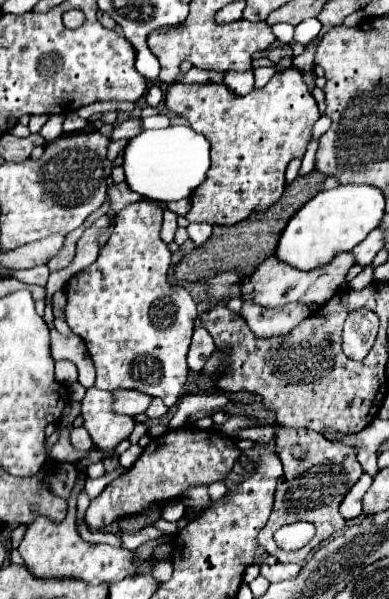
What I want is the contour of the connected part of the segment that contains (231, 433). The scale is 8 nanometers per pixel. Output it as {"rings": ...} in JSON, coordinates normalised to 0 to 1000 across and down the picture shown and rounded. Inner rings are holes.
{"rings":[[[599,691],[589,694],[589,701],[568,711],[558,711],[558,718],[589,731],[614,735],[614,718],[630,718],[640,711],[697,711],[702,725],[707,725],[707,751],[728,771],[728,795],[712,801],[712,818],[707,818],[707,838],[702,838],[702,851],[697,861],[686,868],[686,875],[666,885],[661,891],[661,908],[697,928],[707,928],[717,938],[758,938],[774,942],[789,935],[789,928],[799,925],[805,915],[815,915],[830,902],[841,902],[851,891],[861,891],[866,885],[882,885],[887,878],[887,865],[877,865],[871,858],[871,841],[882,838],[887,825],[892,825],[892,808],[897,815],[928,798],[933,785],[918,771],[918,755],[902,745],[887,741],[866,741],[866,738],[846,738],[835,735],[820,721],[794,718],[794,715],[738,715],[722,711],[712,705],[681,705],[681,701],[661,701],[661,698],[640,698],[640,694],[614,694]],[[769,745],[784,761],[779,765],[758,765],[753,761],[753,748]],[[763,868],[789,868],[799,871],[815,888],[810,898],[779,912],[774,918],[758,922],[733,922],[717,918],[712,908],[702,905],[702,888],[733,875],[763,871]]]}

